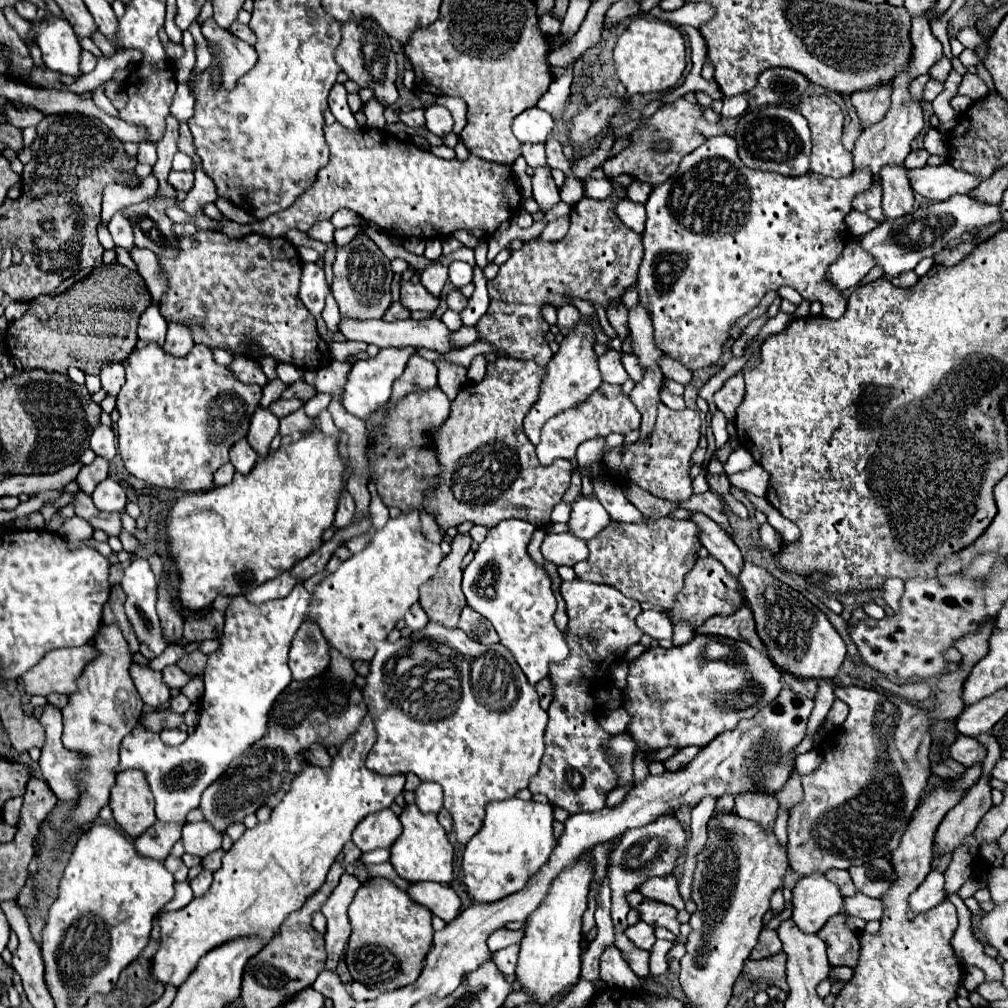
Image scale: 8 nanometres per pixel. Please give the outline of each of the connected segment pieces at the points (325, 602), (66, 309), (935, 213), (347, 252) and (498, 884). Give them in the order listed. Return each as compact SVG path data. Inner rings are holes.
M419 511L411 513L401 513L397 519L389 519L389 523L375 531L373 541L369 543L367 549L361 553L355 553L351 559L343 561L337 571L329 573L313 591L311 595L311 607L309 615L305 617L307 621L313 621L321 633L325 635L327 643L331 649L337 649L341 655L347 659L361 659L361 661L371 661L375 655L375 643L385 641L387 635L395 629L397 621L403 619L407 609L419 599L419 587L431 579L437 571L439 561L443 559L443 551L439 545L429 543L421 535L421 521L419 521Z
M119 263L113 265L101 265L99 269L93 269L89 277L75 283L71 289L67 289L61 295L39 295L31 301L31 309L27 315L23 315L17 321L11 321L5 333L5 349L11 357L19 359L23 369L43 369L49 373L67 373L67 369L73 365L81 369L85 375L99 375L101 367L111 363L125 361L131 351L137 345L137 323L141 313L151 305L151 297L147 293L145 281L137 271L131 271ZM39 303L47 311L47 321L43 323L33 305Z
M953 195L947 201L933 203L925 209L917 209L895 221L883 221L877 229L861 239L863 249L875 257L875 263L885 269L887 275L899 275L913 271L915 265L925 259L941 253L951 239L961 237L965 231L987 227L995 221L1001 221L1001 205L981 203L971 195Z
M359 233L349 245L337 249L337 257L333 261L333 285L331 293L339 305L341 317L349 319L381 319L383 313L391 305L391 279L393 271L389 259L381 253L381 249L363 233Z
M517 797L499 803L489 803L481 831L473 835L473 839L467 843L463 851L463 881L469 889L473 903L493 903L515 891L521 891L525 883L549 861L549 855L557 845L557 839L553 839L551 825L553 825L553 807L549 803L543 805L535 801L523 801Z

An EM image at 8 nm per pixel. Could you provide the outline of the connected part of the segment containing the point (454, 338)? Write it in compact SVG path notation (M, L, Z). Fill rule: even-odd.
M461 327L461 329L457 329L455 333L451 333L451 347L463 349L463 347L475 343L477 337L479 337L479 335L473 331L473 327Z

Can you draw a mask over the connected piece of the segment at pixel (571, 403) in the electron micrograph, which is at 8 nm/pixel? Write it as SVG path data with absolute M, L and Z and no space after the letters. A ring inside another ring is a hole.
M581 319L581 325L575 327L561 341L559 353L555 353L547 365L547 373L541 383L541 395L523 419L525 433L533 445L539 443L541 427L551 419L551 415L559 415L561 411L577 407L585 397L589 397L601 385L601 375L597 371L597 355L593 351L593 345L595 345L595 333L593 333L593 327L585 319Z

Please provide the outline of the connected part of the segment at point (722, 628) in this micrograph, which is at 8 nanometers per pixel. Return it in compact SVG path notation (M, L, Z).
M739 607L733 615L727 617L711 617L707 619L701 627L697 627L699 635L721 635L721 637L729 637L729 639L737 639L737 641L745 641L751 647L757 647L759 651L765 651L761 639L755 633L755 621L753 615L749 611L749 607Z

